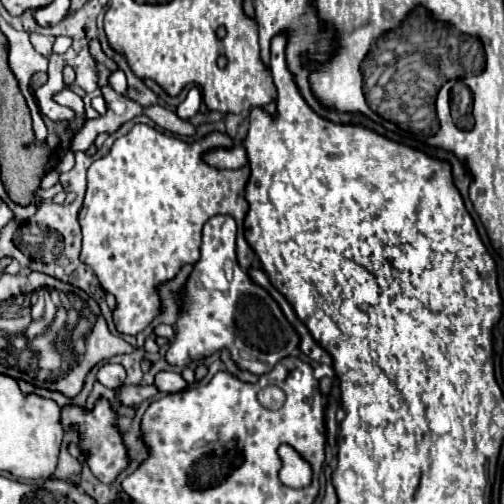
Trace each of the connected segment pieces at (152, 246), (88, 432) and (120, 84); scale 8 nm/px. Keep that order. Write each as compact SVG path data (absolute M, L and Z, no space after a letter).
M136 124L131 132L127 132L123 138L117 138L113 148L109 150L107 156L95 160L91 166L89 166L89 172L87 172L87 194L85 194L85 202L83 202L83 208L79 212L79 224L81 224L81 230L83 230L83 248L81 248L81 262L85 262L87 266L93 268L95 276L99 278L101 286L111 292L117 300L117 308L113 310L113 322L115 322L115 328L121 332L121 334L139 334L157 314L159 314L159 298L155 292L155 286L161 284L163 280L167 278L173 278L175 272L183 266L183 264L195 264L197 258L199 258L199 244L201 244L201 228L203 224L215 216L215 214L229 214L235 218L237 222L237 258L241 262L241 268L249 268L251 260L253 260L253 250L251 246L247 244L245 236L243 236L243 218L247 214L247 208L249 204L245 202L245 198L241 196L241 190L245 186L245 182L249 180L249 166L243 166L243 168L237 168L237 170L217 170L217 168L211 168L207 166L203 160L201 160L201 154L203 150L211 148L211 146L233 146L233 140L231 136L223 134L223 132L211 132L207 136L203 136L201 140L195 140L195 142L187 142L187 140L175 140L171 136L163 136L163 132L150 127L146 124Z
M97 398L93 410L87 410L85 406L63 406L61 408L61 426L63 430L75 430L79 434L79 450L85 456L85 462L89 466L89 470L105 484L111 484L129 464L131 464L131 456L125 448L123 436L119 432L119 424L117 424L117 410L113 408L113 404L107 398Z
M115 70L109 74L109 86L119 92L119 94L125 94L127 92L127 78L123 74L123 70Z

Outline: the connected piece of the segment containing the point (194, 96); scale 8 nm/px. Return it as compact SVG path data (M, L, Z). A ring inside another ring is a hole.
M191 88L187 92L187 98L177 106L177 114L181 118L193 118L199 112L199 104L201 104L201 92L199 88Z

